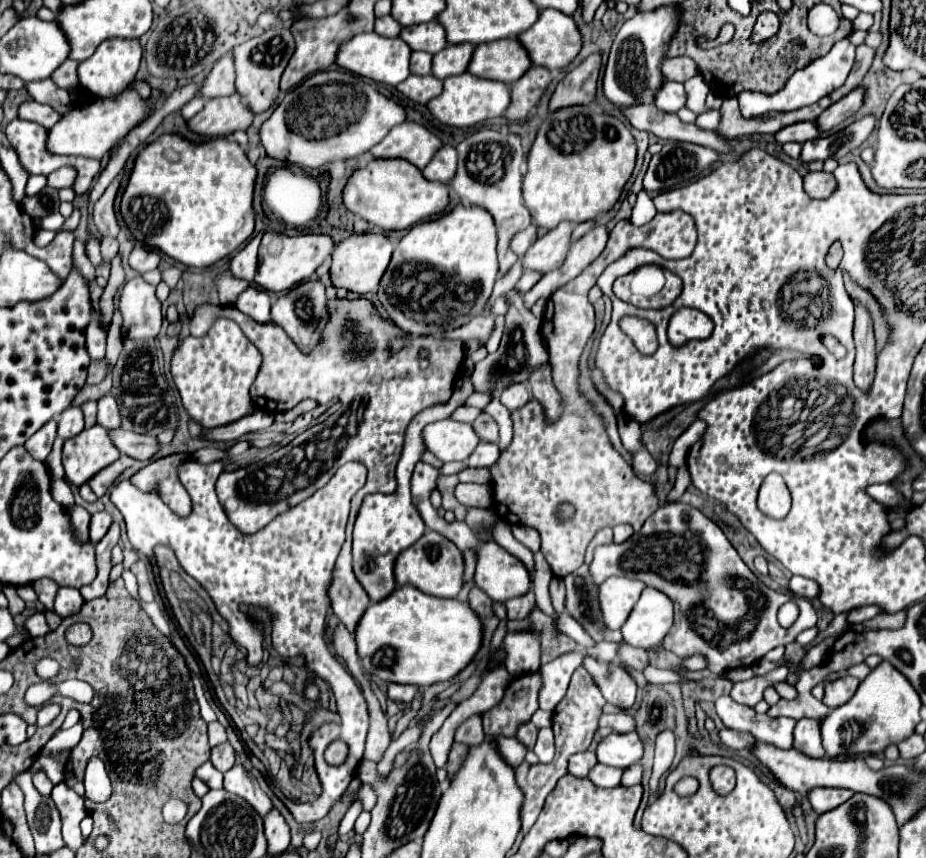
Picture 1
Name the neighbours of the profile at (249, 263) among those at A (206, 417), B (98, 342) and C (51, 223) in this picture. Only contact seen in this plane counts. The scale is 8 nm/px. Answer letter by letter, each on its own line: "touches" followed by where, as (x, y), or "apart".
A: apart
B: apart
C: apart

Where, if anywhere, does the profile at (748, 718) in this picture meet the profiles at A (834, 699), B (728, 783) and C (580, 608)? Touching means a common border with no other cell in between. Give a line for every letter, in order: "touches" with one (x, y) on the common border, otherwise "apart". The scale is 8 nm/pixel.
A: apart
B: apart
C: apart

